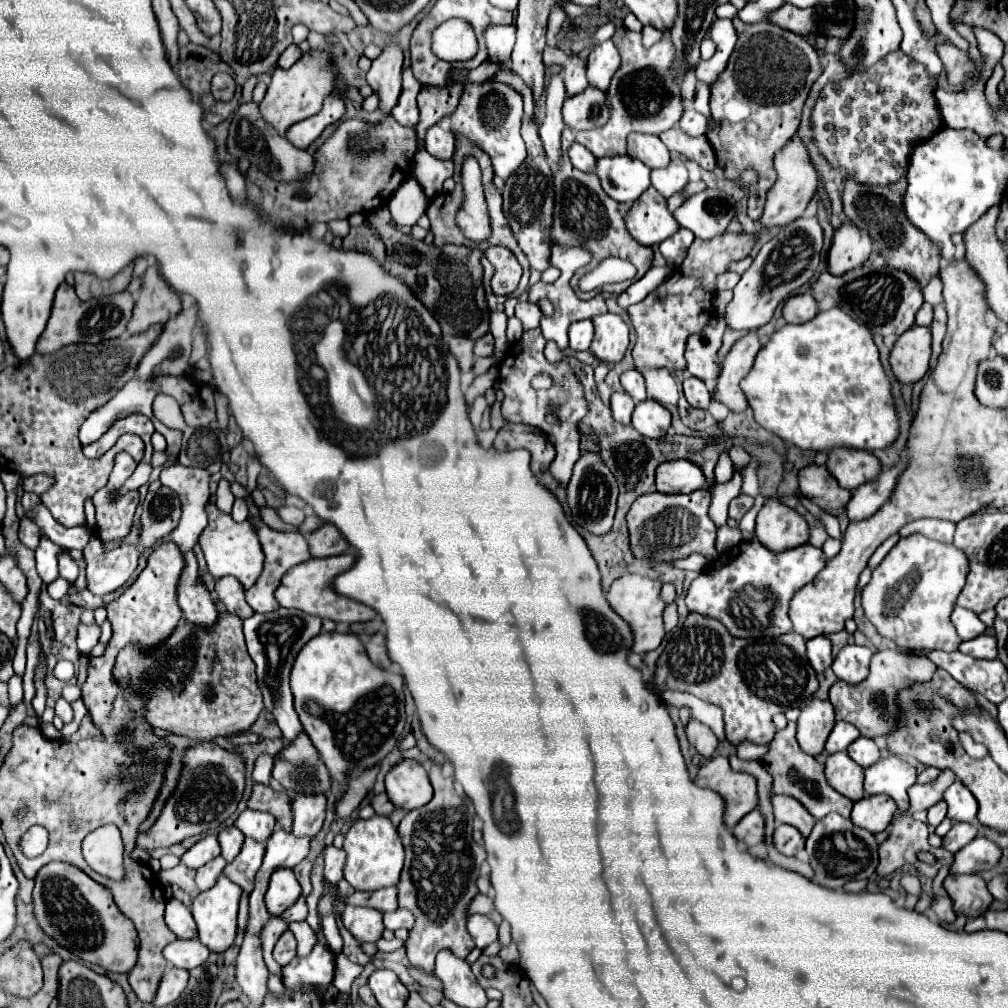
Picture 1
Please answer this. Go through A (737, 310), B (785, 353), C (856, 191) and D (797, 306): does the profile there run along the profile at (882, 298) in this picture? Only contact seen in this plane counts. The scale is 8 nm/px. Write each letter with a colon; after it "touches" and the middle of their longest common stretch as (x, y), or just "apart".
A: touches (813, 278)
B: touches (855, 318)
C: touches (906, 273)
D: touches (812, 295)

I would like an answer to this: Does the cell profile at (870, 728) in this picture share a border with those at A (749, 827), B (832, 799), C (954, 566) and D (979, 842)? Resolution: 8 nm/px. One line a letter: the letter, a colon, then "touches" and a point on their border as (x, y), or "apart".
A: apart
B: apart
C: touches (906, 651)
D: apart

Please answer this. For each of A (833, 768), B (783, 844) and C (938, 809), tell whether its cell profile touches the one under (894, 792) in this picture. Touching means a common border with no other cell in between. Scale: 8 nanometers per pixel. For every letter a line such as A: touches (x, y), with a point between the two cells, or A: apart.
A: touches (863, 781)
B: apart
C: apart

